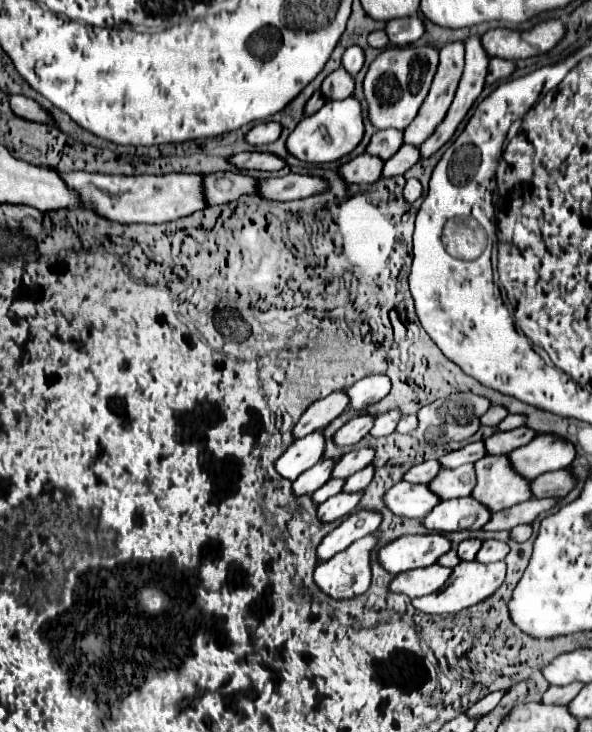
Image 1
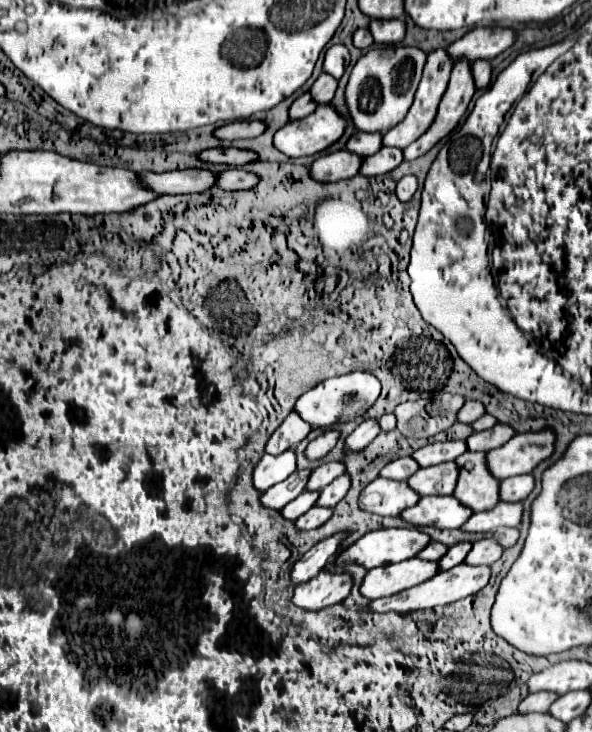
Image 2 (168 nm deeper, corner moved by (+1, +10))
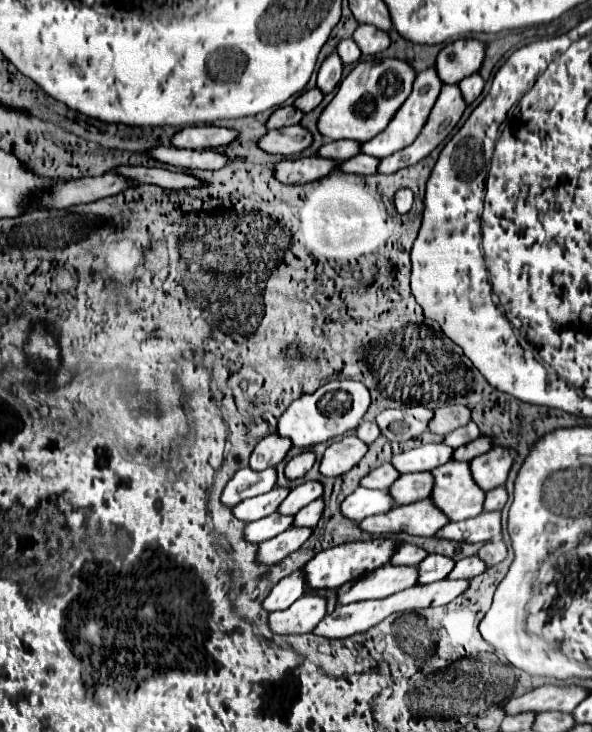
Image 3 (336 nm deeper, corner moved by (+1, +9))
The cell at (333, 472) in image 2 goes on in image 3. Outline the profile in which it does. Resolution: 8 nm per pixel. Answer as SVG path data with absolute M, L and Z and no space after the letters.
M304 481L302 485L294 487L292 493L286 497L284 505L280 505L278 513L284 515L296 515L298 509L306 507L310 501L318 499L324 493L324 485L320 481Z

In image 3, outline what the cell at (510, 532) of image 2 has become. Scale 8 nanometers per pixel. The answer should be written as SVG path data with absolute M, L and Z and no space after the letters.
M488 541L482 545L478 555L480 555L480 559L488 561L488 565L496 565L506 559L506 545L504 545L504 541Z

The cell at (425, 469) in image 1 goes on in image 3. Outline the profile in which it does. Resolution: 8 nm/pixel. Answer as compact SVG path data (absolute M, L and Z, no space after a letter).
M386 463L378 469L374 469L372 473L368 473L360 485L362 487L368 487L368 489L390 489L392 483L400 477L400 471L392 465L392 463Z

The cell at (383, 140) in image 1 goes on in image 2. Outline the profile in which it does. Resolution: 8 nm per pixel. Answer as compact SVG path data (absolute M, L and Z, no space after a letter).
M354 132L344 146L344 150L358 154L362 158L376 154L380 148L382 148L382 134L368 134L368 132Z

